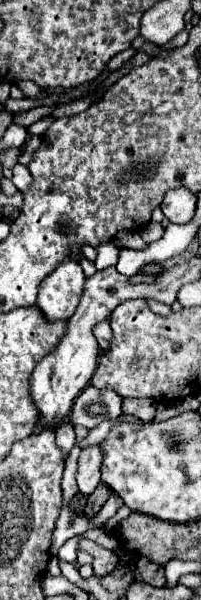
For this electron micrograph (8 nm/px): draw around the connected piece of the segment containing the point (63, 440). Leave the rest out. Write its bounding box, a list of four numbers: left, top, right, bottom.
[55,424,75,458]

